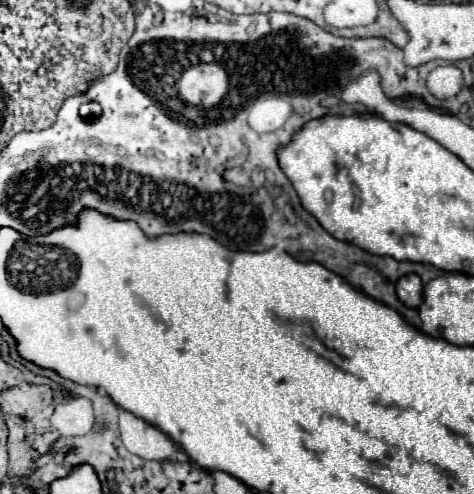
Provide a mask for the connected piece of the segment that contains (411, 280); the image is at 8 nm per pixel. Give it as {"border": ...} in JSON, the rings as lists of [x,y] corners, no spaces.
{"border":[[[406,275],[398,281],[396,285],[396,293],[398,293],[398,299],[410,307],[410,309],[416,309],[422,305],[422,293],[424,293],[424,285],[420,281],[418,275]]]}

